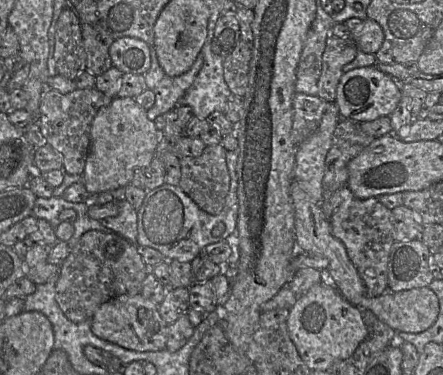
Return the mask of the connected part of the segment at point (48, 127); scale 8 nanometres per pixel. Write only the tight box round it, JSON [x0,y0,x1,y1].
[38,88,112,175]

